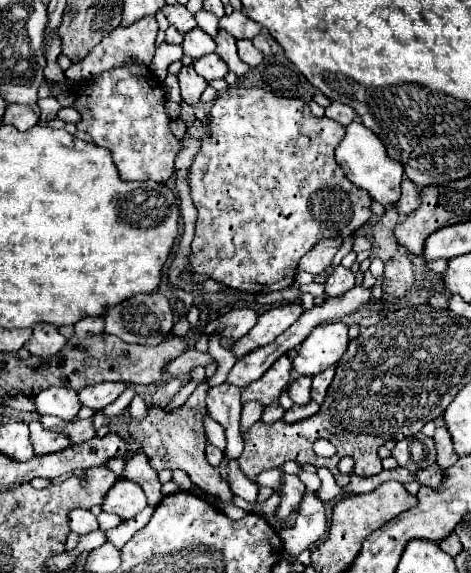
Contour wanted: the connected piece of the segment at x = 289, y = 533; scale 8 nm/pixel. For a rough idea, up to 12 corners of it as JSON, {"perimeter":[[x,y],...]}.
{"perimeter":[[316,473],[297,474],[306,490],[293,528],[279,532],[285,552],[299,556],[327,534],[315,496]]}

